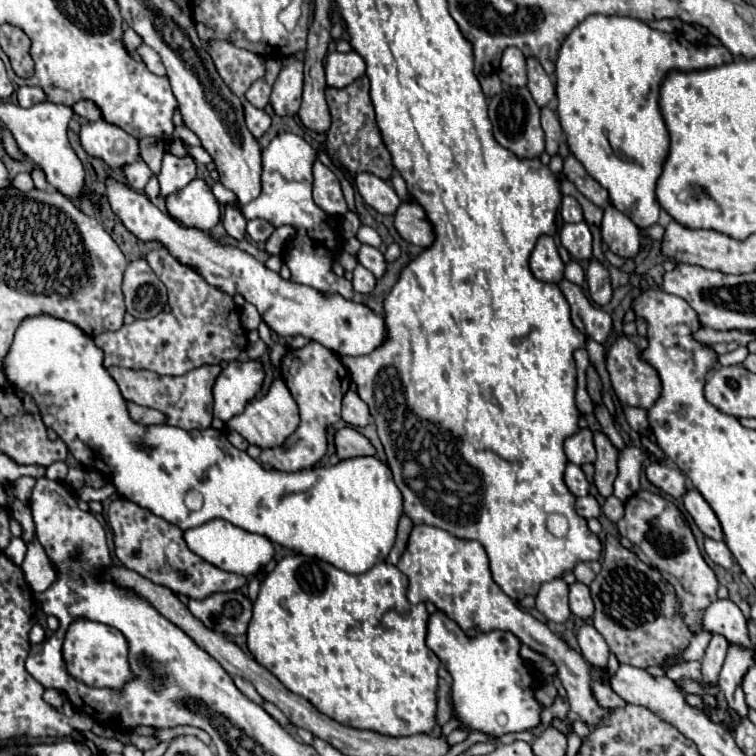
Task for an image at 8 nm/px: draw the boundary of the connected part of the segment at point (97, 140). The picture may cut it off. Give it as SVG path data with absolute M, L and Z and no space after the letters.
M104 119L84 125L80 131L80 141L90 157L102 159L112 169L124 167L140 155L136 153L136 139Z

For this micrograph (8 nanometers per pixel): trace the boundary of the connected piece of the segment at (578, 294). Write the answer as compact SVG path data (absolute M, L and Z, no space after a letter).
M566 279L558 283L560 291L564 293L568 305L570 305L570 319L572 325L588 339L594 339L598 343L604 343L608 335L612 333L612 319L606 311L596 309L588 297L582 293L582 289Z

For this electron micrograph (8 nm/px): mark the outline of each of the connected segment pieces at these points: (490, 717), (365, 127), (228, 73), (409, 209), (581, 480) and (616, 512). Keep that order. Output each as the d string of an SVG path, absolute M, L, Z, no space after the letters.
M432 613L426 633L428 649L440 659L452 677L452 715L460 721L460 729L472 729L486 733L488 737L500 737L506 733L522 733L540 725L540 705L534 697L542 685L534 667L520 657L522 641L508 631L488 631L468 637L456 621L446 613Z
M362 75L350 85L336 89L336 87L326 87L326 101L330 107L330 115L334 119L334 131L330 137L326 137L326 149L328 155L344 167L348 173L374 173L382 181L390 181L394 165L390 151L386 149L382 141L382 133L376 125L376 115L374 115L374 105L370 101L370 83L368 77Z
M210 41L206 49L212 55L220 77L238 97L244 97L248 87L266 73L266 65L260 55L234 47L228 41Z
M414 201L402 203L398 207L394 225L396 225L396 231L402 235L402 239L418 247L430 247L436 239L432 231L432 223L426 217L426 211L422 209L422 205Z
M568 463L564 479L566 479L568 489L570 489L576 497L584 497L584 495L588 495L588 491L590 491L590 483L586 481L586 477L584 477L584 473L582 473L582 469L580 469L578 465Z
M610 495L610 497L606 497L606 503L604 503L604 507L602 507L602 513L606 515L608 521L616 523L616 521L624 515L624 503L622 503L618 497Z

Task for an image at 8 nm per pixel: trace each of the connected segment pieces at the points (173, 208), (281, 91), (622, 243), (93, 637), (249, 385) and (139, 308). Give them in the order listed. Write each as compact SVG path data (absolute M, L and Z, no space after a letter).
M194 179L182 191L168 195L166 207L186 227L210 231L220 221L220 205L202 179Z
M288 57L282 61L282 71L278 79L272 85L270 105L276 115L288 117L296 115L302 99L302 85L304 85L304 73L302 63L294 57Z
M610 205L604 209L600 231L604 243L610 247L612 253L624 259L636 257L640 249L640 229L616 207Z
M76 617L72 625L68 627L68 633L64 637L62 655L68 667L68 673L90 687L106 687L120 691L128 681L132 681L136 675L132 673L128 665L128 641L110 625L100 625L98 621L88 621L86 617Z
M230 361L212 387L214 417L226 423L234 415L240 415L262 389L264 377L260 361Z
M136 259L128 265L122 281L122 293L126 311L136 319L158 315L168 299L164 283L154 275L144 259Z

